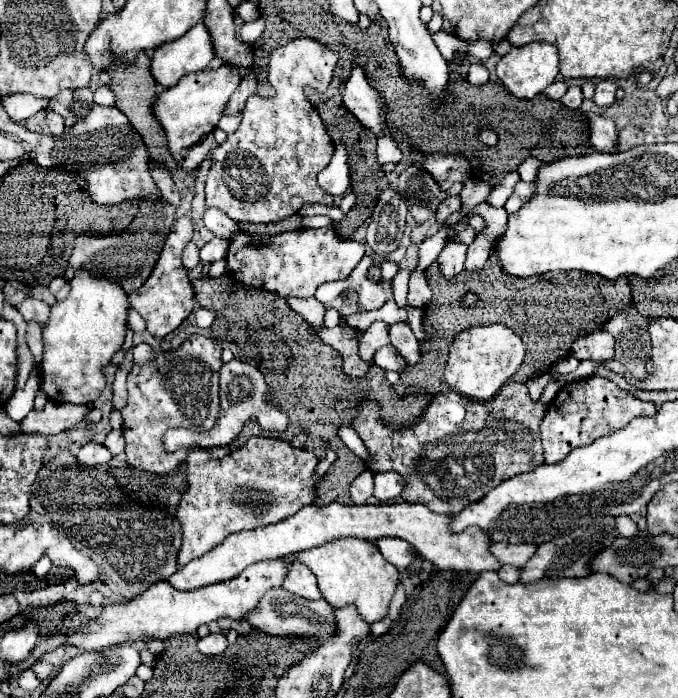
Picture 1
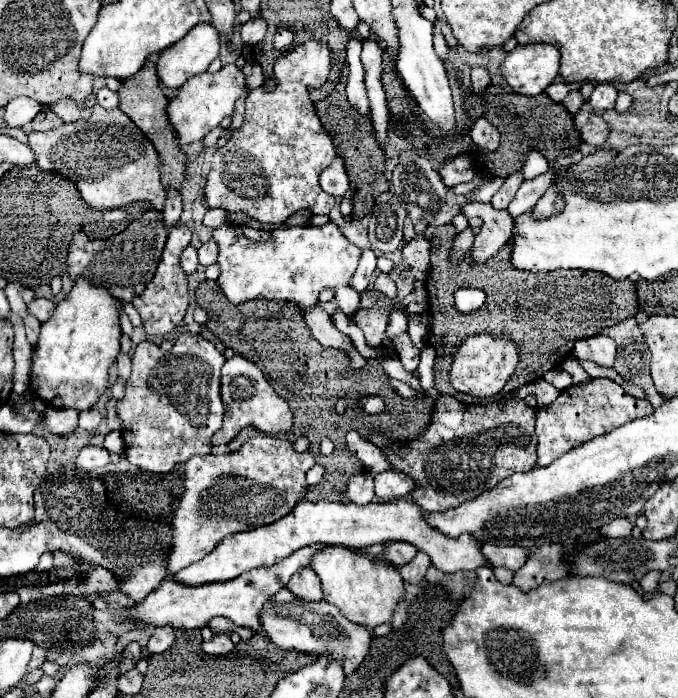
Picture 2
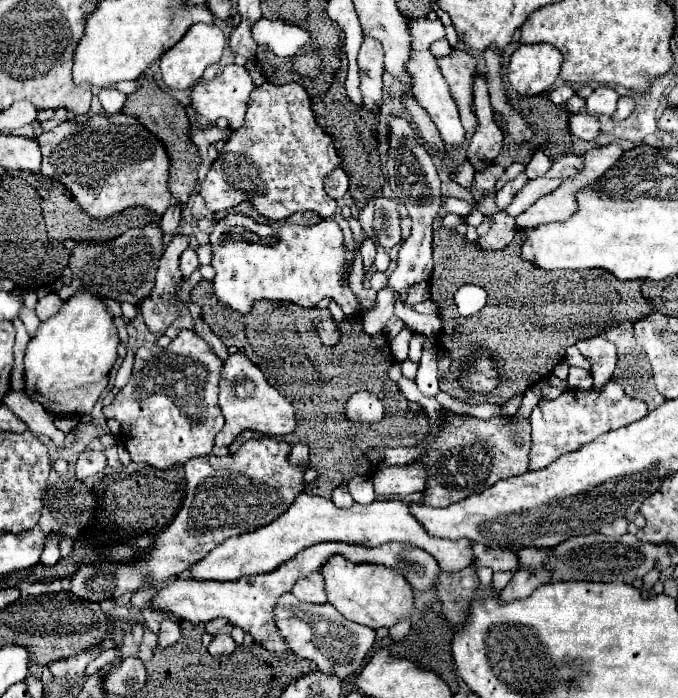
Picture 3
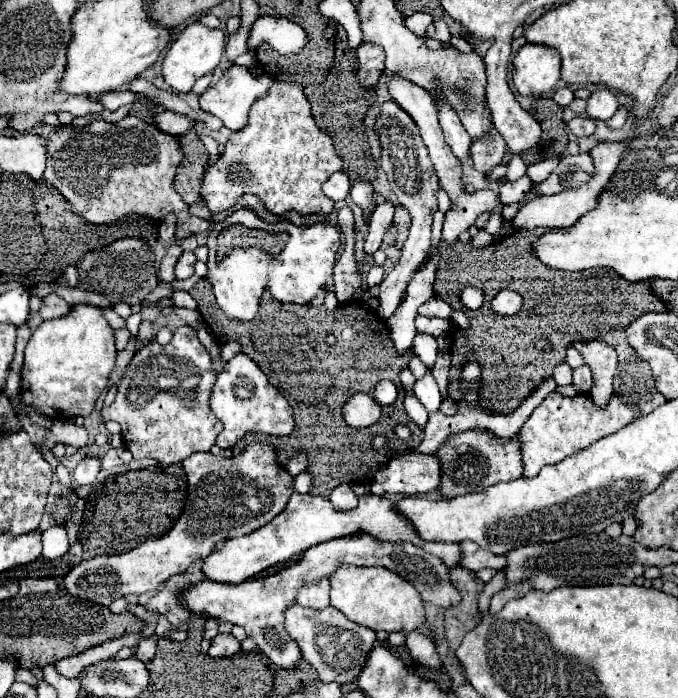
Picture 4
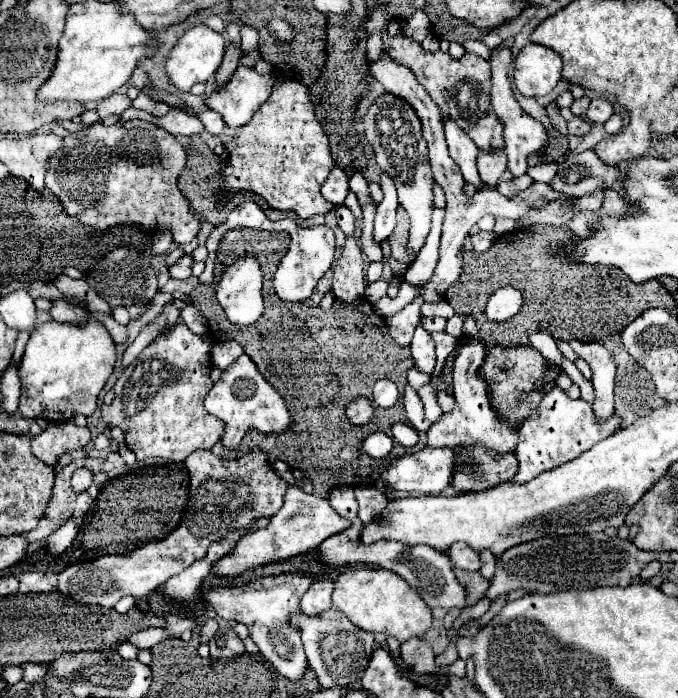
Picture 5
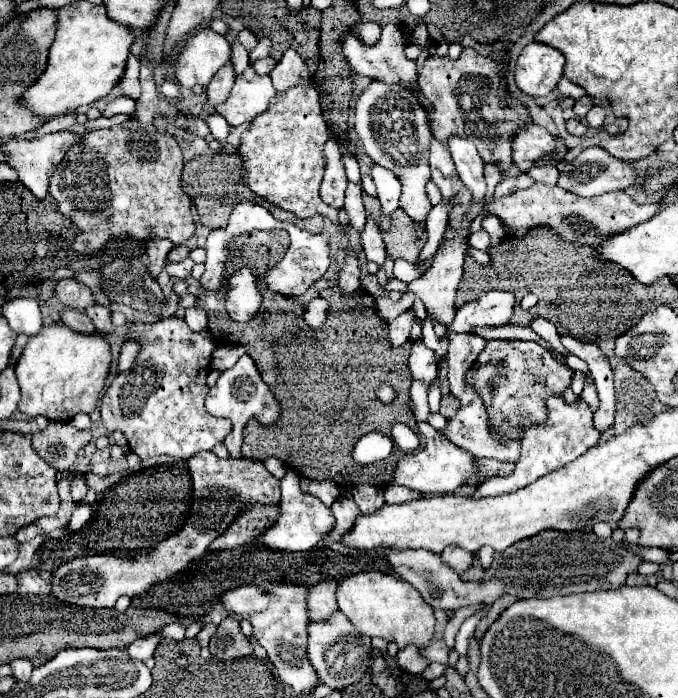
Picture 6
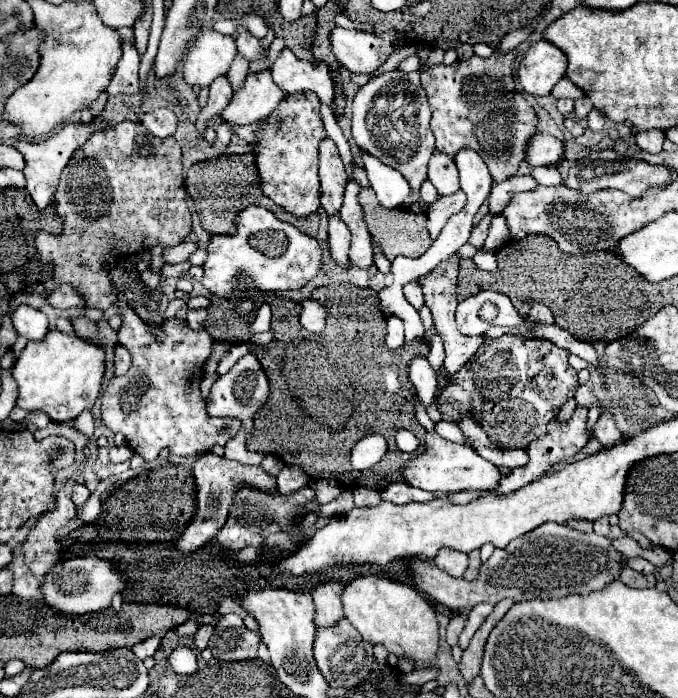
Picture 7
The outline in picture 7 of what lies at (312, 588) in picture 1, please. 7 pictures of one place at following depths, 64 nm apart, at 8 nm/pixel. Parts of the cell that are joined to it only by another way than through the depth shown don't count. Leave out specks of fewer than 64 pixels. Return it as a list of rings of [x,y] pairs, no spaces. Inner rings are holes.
[[[326,582],[314,588],[314,606],[316,606],[316,626],[318,628],[330,628],[332,624],[338,624],[340,618],[344,618],[344,606],[342,606],[342,590],[344,584],[338,582]]]

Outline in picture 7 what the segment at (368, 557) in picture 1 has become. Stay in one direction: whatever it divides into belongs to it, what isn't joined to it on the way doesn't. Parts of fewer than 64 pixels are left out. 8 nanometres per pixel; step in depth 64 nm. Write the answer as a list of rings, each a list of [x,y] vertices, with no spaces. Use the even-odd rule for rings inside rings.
[[[378,576],[352,580],[342,594],[344,612],[350,624],[370,644],[380,644],[396,658],[412,660],[420,666],[432,666],[438,656],[440,626],[432,606],[410,586]]]

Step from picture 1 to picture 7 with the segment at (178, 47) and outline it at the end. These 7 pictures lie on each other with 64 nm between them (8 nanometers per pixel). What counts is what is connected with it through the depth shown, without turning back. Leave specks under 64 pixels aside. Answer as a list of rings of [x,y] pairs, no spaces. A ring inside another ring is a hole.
[[[204,30],[192,44],[186,62],[184,62],[184,80],[190,86],[200,86],[200,88],[208,88],[216,78],[224,76],[232,64],[232,60],[236,58],[236,40],[234,36],[224,36],[216,30]]]

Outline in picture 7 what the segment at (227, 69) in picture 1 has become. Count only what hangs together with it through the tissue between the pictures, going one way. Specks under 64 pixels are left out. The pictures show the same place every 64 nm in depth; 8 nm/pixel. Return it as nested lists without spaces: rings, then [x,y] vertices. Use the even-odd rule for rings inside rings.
[[[270,70],[250,72],[242,90],[234,94],[232,102],[222,112],[222,118],[232,124],[264,122],[278,108],[284,96],[288,94],[274,84]]]

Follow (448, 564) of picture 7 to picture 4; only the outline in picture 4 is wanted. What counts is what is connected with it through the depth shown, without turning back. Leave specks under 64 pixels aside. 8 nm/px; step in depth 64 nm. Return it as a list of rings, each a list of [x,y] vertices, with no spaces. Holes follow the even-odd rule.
[[[470,540],[460,542],[460,566],[470,570],[470,572],[478,572],[482,568],[496,568],[502,570],[506,564],[504,556],[496,556],[488,550],[482,550],[480,546],[472,544]]]

